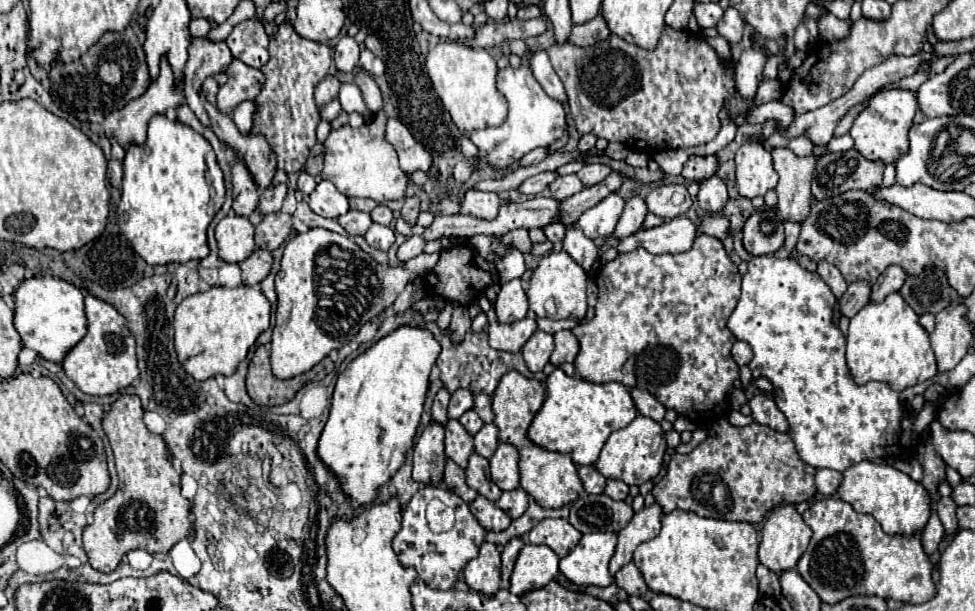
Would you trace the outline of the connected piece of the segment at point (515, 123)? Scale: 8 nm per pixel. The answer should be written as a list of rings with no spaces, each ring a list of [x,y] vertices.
[[[527,50],[521,58],[521,66],[512,68],[508,66],[497,73],[497,89],[509,102],[509,116],[499,128],[485,128],[471,132],[473,144],[479,148],[479,160],[493,164],[495,168],[507,168],[511,162],[523,158],[527,152],[539,148],[539,146],[551,146],[555,140],[559,140],[565,132],[565,110],[563,106],[549,98],[541,84],[531,74],[531,60],[533,52]]]

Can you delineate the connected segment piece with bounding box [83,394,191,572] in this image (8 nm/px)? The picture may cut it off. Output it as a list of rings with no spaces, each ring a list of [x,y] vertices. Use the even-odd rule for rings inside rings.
[[[121,394],[103,414],[101,424],[115,456],[119,488],[95,508],[93,526],[89,524],[83,530],[83,548],[95,570],[111,572],[133,548],[143,548],[149,554],[165,554],[179,540],[187,540],[191,536],[191,502],[181,496],[181,478],[167,460],[167,444],[159,434],[149,432],[143,422],[139,396]]]

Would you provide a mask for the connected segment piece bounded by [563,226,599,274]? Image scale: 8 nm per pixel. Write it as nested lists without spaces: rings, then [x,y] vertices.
[[[577,226],[567,230],[565,240],[563,240],[563,250],[587,272],[591,274],[591,268],[595,264],[595,260],[599,258],[599,250],[593,244],[591,238],[587,238]]]

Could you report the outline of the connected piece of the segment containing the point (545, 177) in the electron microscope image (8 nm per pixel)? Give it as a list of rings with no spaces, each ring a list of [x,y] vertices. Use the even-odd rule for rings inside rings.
[[[541,172],[541,174],[535,174],[531,178],[527,178],[517,190],[521,194],[527,194],[527,196],[537,196],[545,186],[549,186],[553,180],[557,178],[555,172]]]

